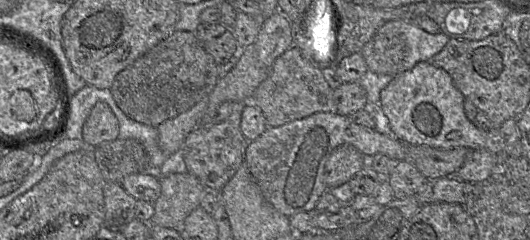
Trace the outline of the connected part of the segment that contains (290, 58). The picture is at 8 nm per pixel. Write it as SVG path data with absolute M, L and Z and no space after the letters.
M294 45L275 60L268 77L255 90L251 102L260 108L268 127L282 126L315 113L335 112L334 91L322 70L312 65Z

